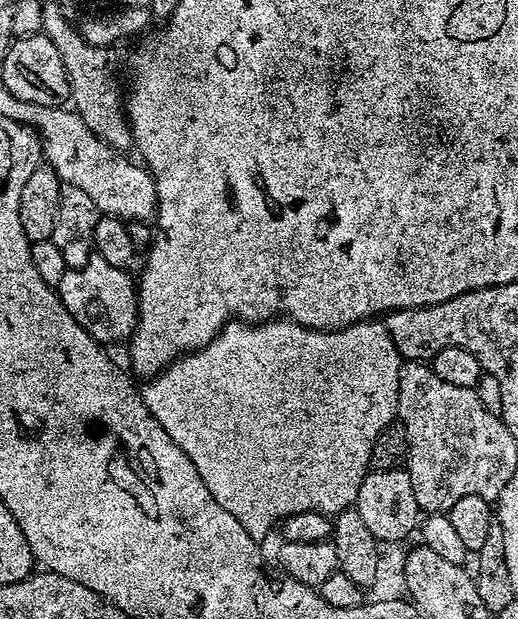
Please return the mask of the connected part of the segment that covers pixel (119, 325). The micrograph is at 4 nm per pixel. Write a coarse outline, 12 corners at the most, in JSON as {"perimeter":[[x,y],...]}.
{"perimeter":[[94,254],[56,287],[103,346],[138,324],[135,277]]}

